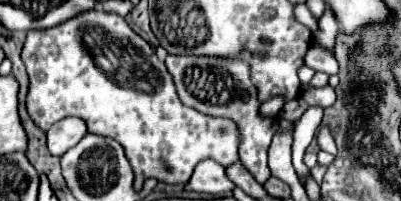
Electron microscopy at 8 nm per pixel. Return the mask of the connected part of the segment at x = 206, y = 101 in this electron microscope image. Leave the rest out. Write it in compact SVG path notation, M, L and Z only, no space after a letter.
M240 51L236 57L200 57L200 55L168 55L166 67L174 77L178 97L184 105L194 107L212 117L228 117L240 125L240 159L242 165L254 175L258 183L270 177L268 169L268 147L278 131L278 123L272 117L260 115L262 101L258 99L258 89L252 83L250 55Z

